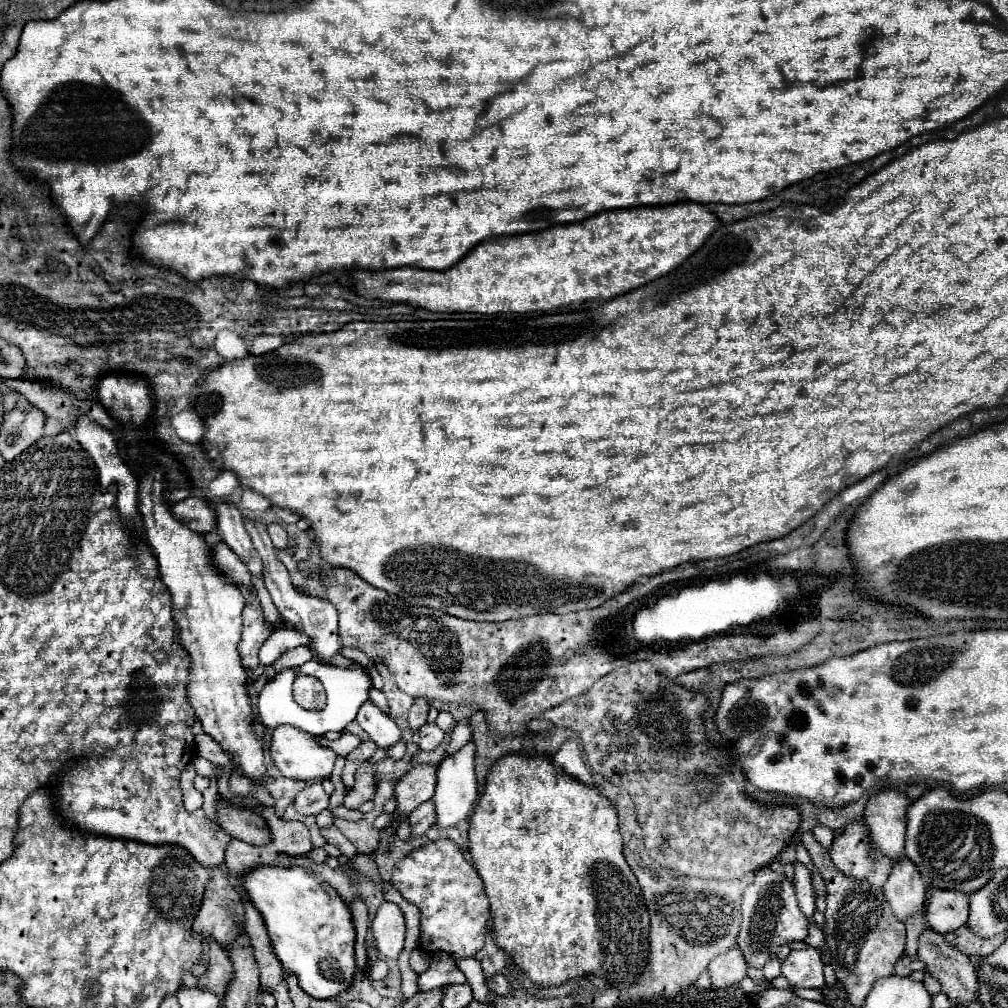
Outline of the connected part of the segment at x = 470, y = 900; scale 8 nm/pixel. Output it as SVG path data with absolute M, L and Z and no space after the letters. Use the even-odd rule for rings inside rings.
M440 838L438 842L430 842L420 850L414 850L402 858L392 872L392 884L396 890L404 896L404 900L420 908L418 948L428 954L450 954L454 962L474 956L482 950L484 934L492 922L482 878L452 840Z

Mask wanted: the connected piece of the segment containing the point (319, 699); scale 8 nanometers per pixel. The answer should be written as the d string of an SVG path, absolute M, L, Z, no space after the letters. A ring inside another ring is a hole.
M298 672L294 680L294 700L306 710L322 710L326 704L324 686L320 680Z

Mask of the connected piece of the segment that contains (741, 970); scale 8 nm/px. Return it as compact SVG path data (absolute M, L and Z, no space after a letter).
M738 946L714 958L708 966L714 988L728 988L732 984L738 984L742 978L746 978L746 970L748 964L744 962L744 956Z

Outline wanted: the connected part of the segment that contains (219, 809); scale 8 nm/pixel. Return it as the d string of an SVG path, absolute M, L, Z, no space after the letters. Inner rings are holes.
M216 794L216 814L218 814L218 826L230 834L232 838L238 838L248 844L268 844L268 824L262 816L240 810L236 806L228 806L220 794Z

